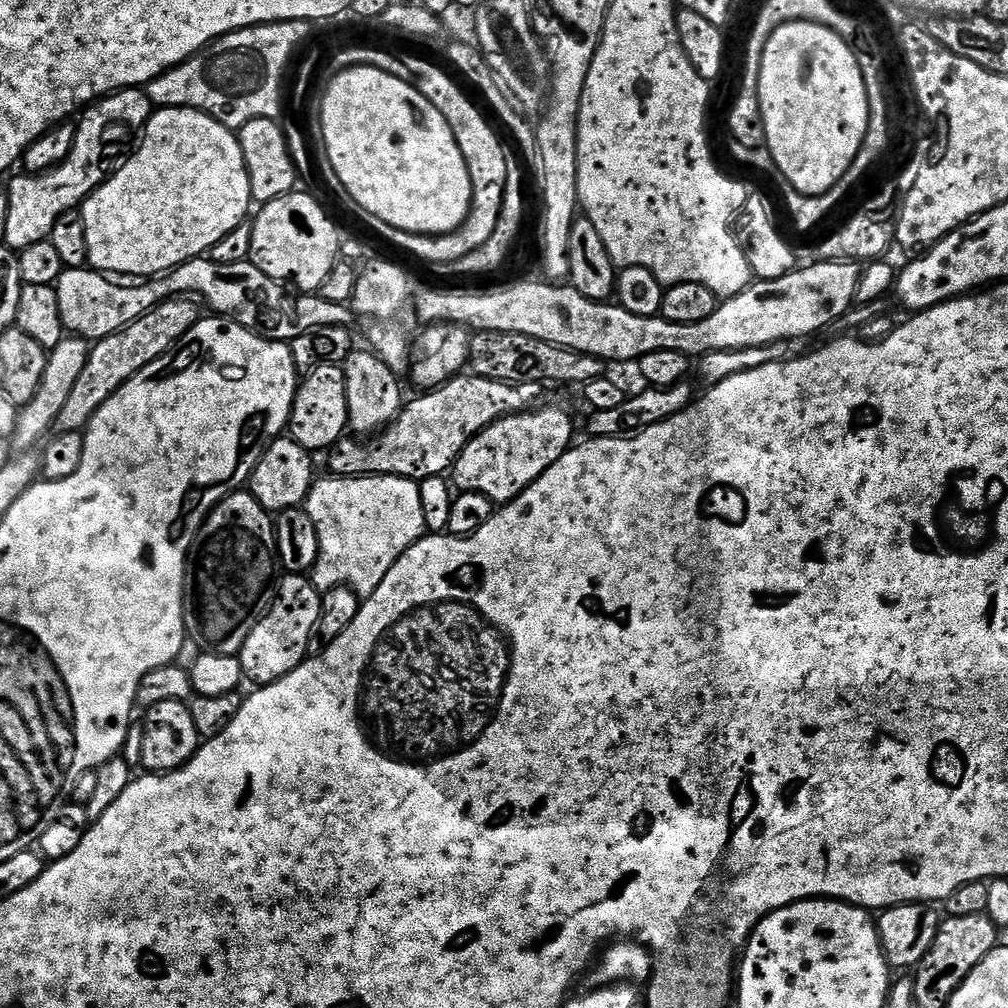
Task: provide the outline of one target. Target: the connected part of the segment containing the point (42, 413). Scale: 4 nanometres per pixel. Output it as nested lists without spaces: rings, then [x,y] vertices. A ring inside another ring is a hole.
[[[65,335],[58,346],[54,346],[48,353],[46,371],[42,374],[42,386],[38,386],[38,394],[30,398],[30,402],[19,409],[20,417],[15,426],[14,435],[10,439],[10,445],[15,453],[22,454],[29,451],[44,433],[51,433],[56,428],[58,414],[62,414],[62,406],[66,406],[70,394],[74,390],[74,385],[78,382],[78,377],[82,374],[82,369],[88,361],[90,344],[87,340],[81,340],[78,336]]]

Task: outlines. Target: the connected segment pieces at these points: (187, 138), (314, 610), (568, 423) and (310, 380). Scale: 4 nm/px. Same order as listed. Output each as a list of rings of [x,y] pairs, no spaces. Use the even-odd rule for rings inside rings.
[[[162,108],[153,111],[136,151],[109,176],[108,181],[101,188],[92,191],[82,205],[86,222],[87,267],[111,274],[116,278],[156,278],[161,274],[167,274],[173,268],[182,266],[191,260],[201,259],[205,254],[211,253],[215,244],[222,242],[222,238],[226,238],[230,230],[234,230],[249,219],[248,207],[253,207],[253,204],[254,201],[250,194],[250,178],[246,170],[242,146],[233,129],[227,128],[225,124],[219,124],[214,117],[207,116],[205,112],[200,112],[196,108]]]
[[[288,574],[283,578],[285,580],[281,579],[276,585],[276,601],[258,622],[258,626],[250,630],[250,638],[246,638],[240,651],[240,665],[244,676],[252,679],[256,686],[273,684],[304,663],[309,655],[308,643],[320,620],[322,594],[311,579],[304,574]]]
[[[537,407],[531,412],[520,412],[516,416],[504,416],[484,431],[479,432],[462,450],[462,454],[450,477],[460,492],[482,494],[493,505],[503,506],[520,496],[532,485],[562,454],[573,447],[572,420],[560,408]]]
[[[323,364],[307,373],[299,381],[296,389],[296,397],[294,398],[294,406],[292,413],[288,419],[287,431],[290,438],[294,442],[298,442],[298,446],[302,446],[309,454],[323,453],[329,448],[333,448],[338,441],[345,439],[348,427],[348,403],[346,402],[346,378],[344,377],[344,369],[339,364]]]

